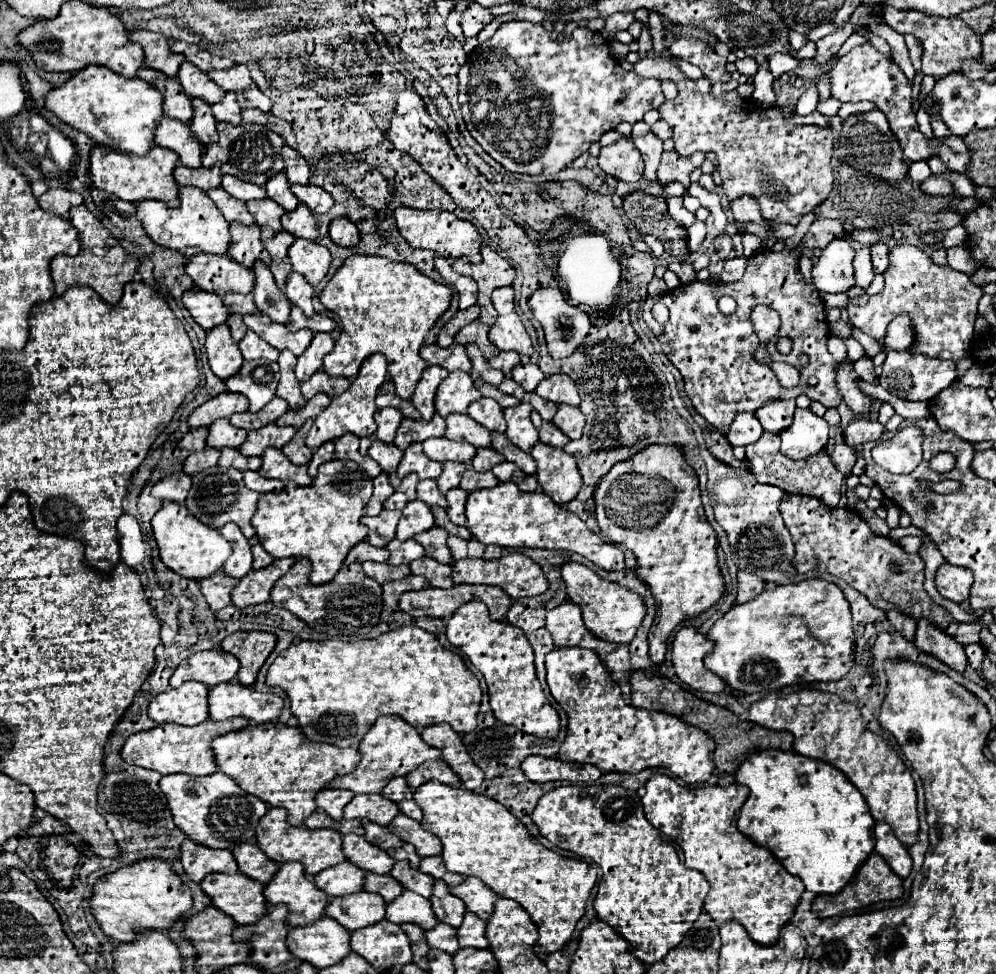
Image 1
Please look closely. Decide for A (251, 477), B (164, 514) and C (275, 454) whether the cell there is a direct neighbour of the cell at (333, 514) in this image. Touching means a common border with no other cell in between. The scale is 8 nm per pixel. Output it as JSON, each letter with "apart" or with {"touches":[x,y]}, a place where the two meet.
{"A":{"touches":[273,491]},"B":"apart","C":{"touches":[300,485]}}

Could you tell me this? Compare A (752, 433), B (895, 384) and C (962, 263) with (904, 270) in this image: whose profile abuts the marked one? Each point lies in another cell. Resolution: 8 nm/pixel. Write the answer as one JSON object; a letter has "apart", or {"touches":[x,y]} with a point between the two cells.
{"A":"apart","B":{"touches":[931,357]},"C":{"touches":[957,270]}}

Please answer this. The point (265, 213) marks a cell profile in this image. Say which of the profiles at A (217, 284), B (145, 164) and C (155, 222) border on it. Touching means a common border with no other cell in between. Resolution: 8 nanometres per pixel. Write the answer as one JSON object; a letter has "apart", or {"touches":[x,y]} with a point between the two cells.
{"A":"apart","B":"apart","C":"apart"}

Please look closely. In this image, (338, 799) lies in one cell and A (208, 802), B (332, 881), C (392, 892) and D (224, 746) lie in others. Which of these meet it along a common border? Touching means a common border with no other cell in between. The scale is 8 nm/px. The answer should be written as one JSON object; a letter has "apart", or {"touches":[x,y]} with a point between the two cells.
{"A":"apart","B":"apart","C":"apart","D":{"touches":[316,795]}}

